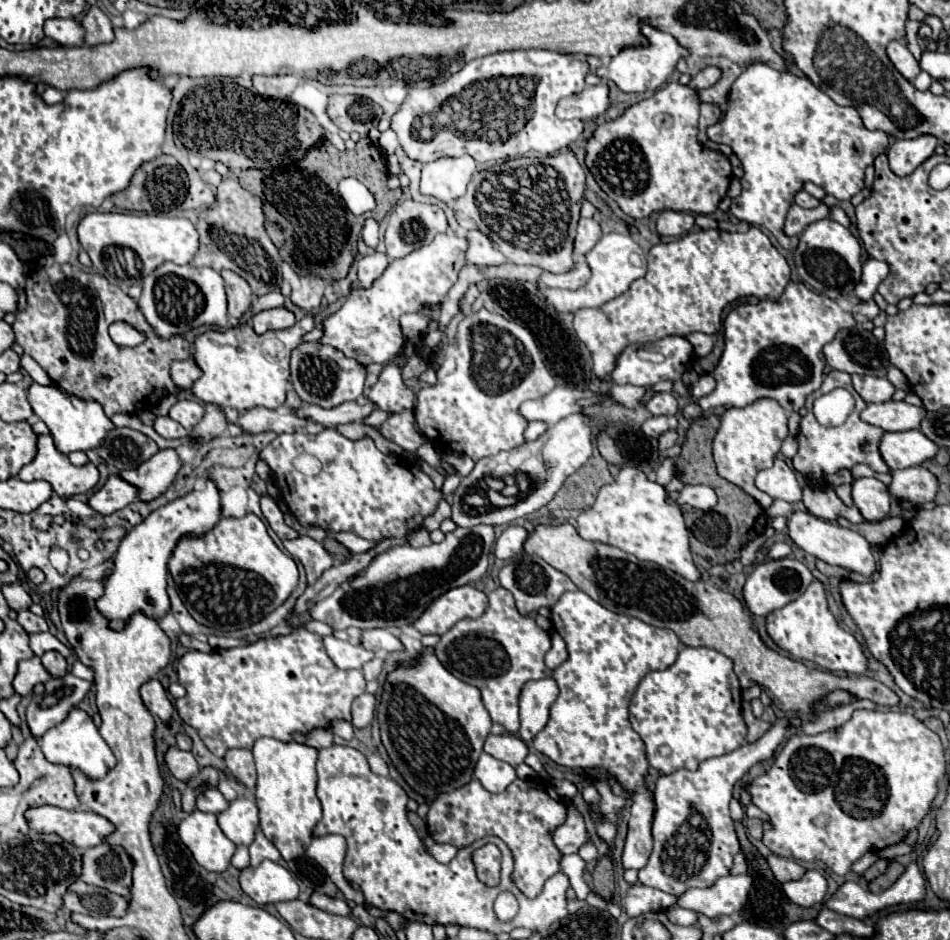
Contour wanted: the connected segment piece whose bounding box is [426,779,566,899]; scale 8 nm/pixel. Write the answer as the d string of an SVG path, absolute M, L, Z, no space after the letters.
M472 779L470 783L466 783L464 787L458 787L450 793L442 793L438 795L432 803L430 803L430 811L426 817L426 825L428 825L428 833L436 843L450 843L458 849L474 843L476 839L482 839L486 835L496 835L500 837L508 849L514 855L514 873L512 873L512 881L514 885L530 899L538 897L544 883L548 881L548 877L556 875L560 871L560 851L556 849L556 845L552 843L552 831L562 825L566 821L566 803L558 797L558 793L554 791L554 787L550 783L546 783L544 779L516 779L514 783L510 783L506 787L504 793L490 793L486 791L478 779Z

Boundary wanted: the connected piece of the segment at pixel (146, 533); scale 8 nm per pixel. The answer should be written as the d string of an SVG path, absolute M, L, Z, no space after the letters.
M200 479L188 495L158 507L124 535L112 561L112 573L104 579L104 595L96 599L96 609L108 619L108 627L112 631L122 631L134 613L144 613L154 621L162 621L170 613L166 565L176 541L184 535L202 535L218 523L220 515L222 505L216 483L212 479Z

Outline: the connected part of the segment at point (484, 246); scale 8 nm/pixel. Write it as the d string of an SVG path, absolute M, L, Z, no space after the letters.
M468 231L466 233L468 241L468 253L466 259L474 265L500 265L506 261L506 257L492 247L490 239L482 231Z

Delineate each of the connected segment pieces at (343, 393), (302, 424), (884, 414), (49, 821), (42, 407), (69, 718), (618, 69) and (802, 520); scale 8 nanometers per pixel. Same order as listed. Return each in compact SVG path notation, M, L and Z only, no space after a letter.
M300 343L296 351L292 351L292 385L298 397L306 403L320 405L324 409L332 409L346 401L356 401L364 393L366 369L354 359L344 357L342 351L322 345L322 343Z
M254 407L248 411L242 411L238 415L236 425L250 435L258 435L258 433L266 433L266 431L274 431L274 433L320 433L324 427L308 421L308 419L300 419L294 415L292 409L286 407L284 409L266 409L266 407Z
M886 401L878 405L868 405L860 413L860 419L884 431L910 431L920 427L920 421L924 419L924 409L908 405L904 401Z
M52 805L30 807L24 817L30 831L56 833L80 849L100 845L114 831L112 823L102 815L88 811L64 811Z
M32 383L28 387L28 401L30 401L34 413L48 425L52 439L62 453L96 449L100 445L100 439L104 439L104 435L114 427L112 421L104 415L104 409L98 401L82 399L74 393L66 393L64 389L60 389L56 385Z
M72 707L62 723L50 727L42 735L40 747L42 747L48 761L68 765L68 767L76 767L82 773L86 773L86 777L90 777L90 779L104 777L116 765L116 759L114 759L110 747L106 745L106 741L100 737L98 727L94 725L92 717L80 707Z
M640 21L640 33L644 33L644 37L648 39L648 45L626 47L618 55L614 55L608 65L602 65L600 69L596 69L598 77L614 81L618 85L618 89L624 93L644 93L644 91L658 89L660 85L666 83L668 75L676 69L678 59L688 55L688 49L682 47L670 33L666 33L658 27L652 27L646 21Z
M794 511L788 517L788 535L802 551L806 551L808 555L814 555L814 557L818 557L818 559L822 559L830 565L840 565L844 569L862 573L866 577L876 571L876 561L874 561L872 549L860 533L844 529L844 527L840 527L836 523L830 523L830 521L824 521L824 519L818 519L812 513Z

